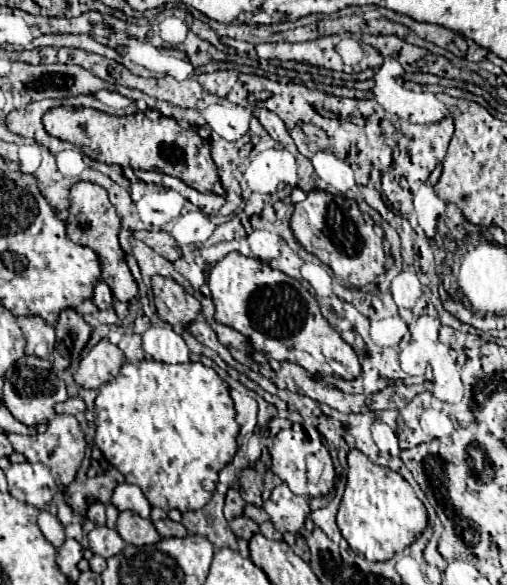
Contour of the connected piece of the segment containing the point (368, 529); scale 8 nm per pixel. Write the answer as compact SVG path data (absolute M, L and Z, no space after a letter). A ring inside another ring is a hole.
M362 451L348 453L346 489L338 507L338 527L348 545L368 561L386 561L408 547L426 527L428 515L410 483L392 469L374 465Z

